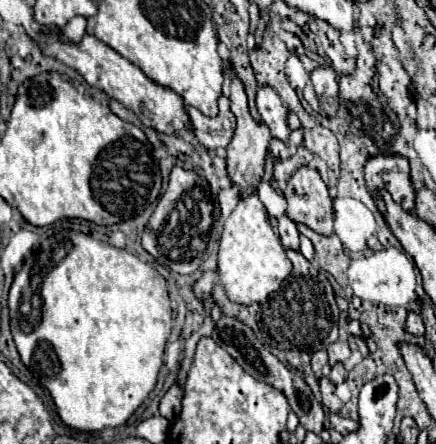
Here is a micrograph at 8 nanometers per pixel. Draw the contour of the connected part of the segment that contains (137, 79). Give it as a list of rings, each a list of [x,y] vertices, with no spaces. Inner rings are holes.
[[[50,32],[50,36],[42,44],[42,50],[44,50],[44,54],[54,56],[54,58],[62,60],[64,64],[68,64],[70,68],[78,70],[90,86],[104,90],[110,98],[118,100],[122,106],[132,110],[142,120],[144,126],[154,128],[160,134],[178,134],[182,130],[192,132],[192,126],[188,124],[186,106],[184,106],[184,100],[180,94],[176,94],[172,88],[160,86],[154,80],[150,80],[138,66],[134,66],[132,62],[122,58],[118,52],[114,52],[110,46],[96,40],[94,36],[86,34],[80,44],[70,46],[70,44],[64,44],[58,38],[58,34]]]

